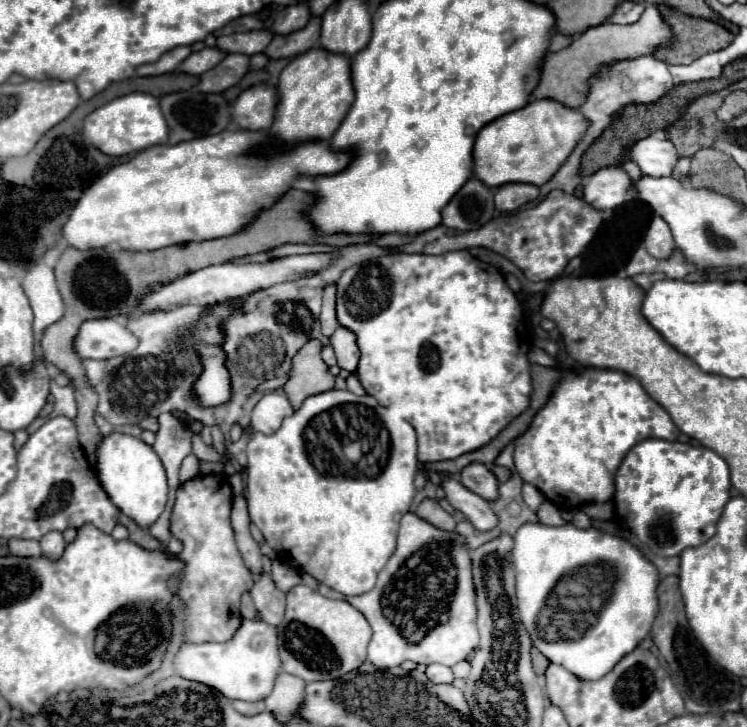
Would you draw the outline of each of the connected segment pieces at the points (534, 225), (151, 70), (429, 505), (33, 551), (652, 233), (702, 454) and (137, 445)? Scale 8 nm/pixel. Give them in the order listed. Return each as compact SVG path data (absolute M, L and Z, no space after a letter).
M551 191L537 207L525 209L515 215L495 217L477 231L453 231L445 225L439 225L435 229L417 235L413 243L399 247L399 251L441 255L455 249L485 247L513 261L529 281L543 281L559 277L563 273L567 263L591 243L601 221L603 211L591 207L583 199L569 195L565 191Z
M190 46L175 47L173 51L167 51L157 63L149 63L149 65L141 65L137 69L137 75L143 75L143 77L149 77L149 75L163 75L163 73L171 73L175 71L175 67L189 57L191 53Z
M423 499L415 513L417 513L421 519L429 521L431 525L435 525L435 527L441 527L441 529L445 529L445 531L453 531L453 529L455 529L455 519L439 505L437 499Z
M9 539L9 553L21 557L33 557L33 555L41 555L41 547L39 541L35 539Z
M653 215L647 231L645 231L645 237L643 237L643 243L647 247L647 251L657 257L657 259L665 259L673 253L673 235L669 231L669 225L659 217L659 215Z
M647 439L635 445L627 457L623 459L617 477L615 477L615 507L617 515L625 519L627 527L637 535L637 539L643 545L649 545L649 549L655 555L671 557L679 555L685 547L695 547L705 543L715 535L717 519L721 517L721 511L725 503L729 501L729 467L727 463L705 447L693 447L689 443L679 441L663 441L663 439Z
M111 433L103 435L97 445L97 477L109 495L109 499L139 527L149 527L163 513L167 503L167 475L159 455L145 441L125 435Z

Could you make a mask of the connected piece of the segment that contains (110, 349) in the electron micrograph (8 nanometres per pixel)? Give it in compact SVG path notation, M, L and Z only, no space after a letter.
M93 319L81 325L75 351L83 359L113 359L139 345L137 337L115 319Z

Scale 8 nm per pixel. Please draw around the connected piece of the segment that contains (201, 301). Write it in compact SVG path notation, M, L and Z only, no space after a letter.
M313 253L313 255L293 255L293 257L283 257L283 259L275 259L275 261L267 261L267 263L223 263L223 265L211 265L205 267L201 271L189 273L165 287L161 287L159 291L151 293L149 297L145 297L141 301L141 305L137 307L137 311L171 311L179 305L213 305L213 303L221 303L221 301L229 301L229 299L237 299L243 295L249 295L253 291L259 289L267 289L271 285L277 283L285 283L285 281L293 281L293 279L301 279L301 277L309 277L313 273L317 273L319 269L327 267L329 263L329 253Z

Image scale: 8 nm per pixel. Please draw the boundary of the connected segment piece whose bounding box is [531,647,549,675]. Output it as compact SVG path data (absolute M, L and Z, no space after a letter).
M535 647L531 649L531 657L533 657L533 667L535 667L535 671L537 671L539 675L543 675L545 669L547 669L547 665L549 665L549 659L547 659L545 655L541 655Z

